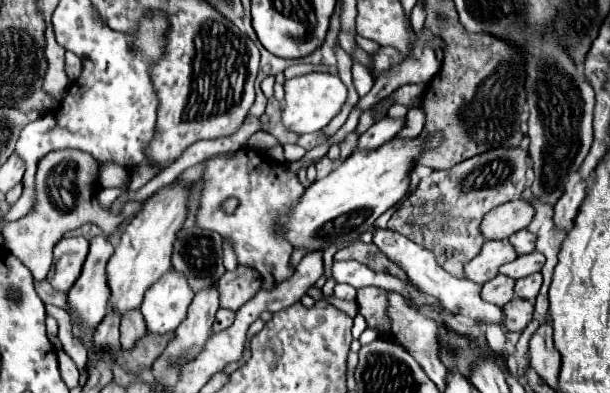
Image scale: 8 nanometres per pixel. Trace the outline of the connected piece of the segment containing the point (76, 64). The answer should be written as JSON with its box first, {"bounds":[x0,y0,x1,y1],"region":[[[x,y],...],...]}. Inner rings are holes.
{"bounds":[65,51,81,81],"region":[[[71,51],[65,53],[65,71],[69,73],[69,79],[71,79],[71,81],[75,81],[75,79],[79,77],[79,73],[81,73],[81,61],[79,61],[79,57],[77,57],[75,53],[71,53]]]}

